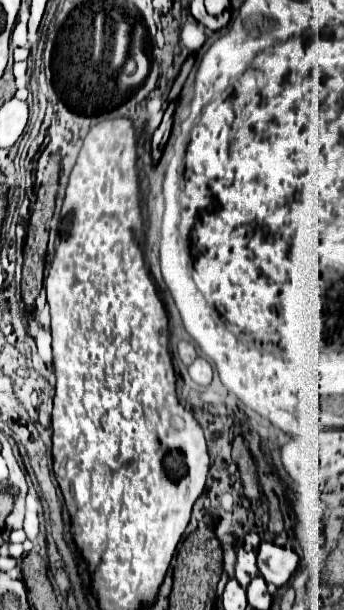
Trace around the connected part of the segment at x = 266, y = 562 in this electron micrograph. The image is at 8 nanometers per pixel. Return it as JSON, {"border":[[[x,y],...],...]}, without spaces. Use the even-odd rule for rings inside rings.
{"border":[[[261,542],[257,548],[257,568],[267,584],[283,586],[297,570],[299,558],[291,548],[281,548],[271,542]]]}

